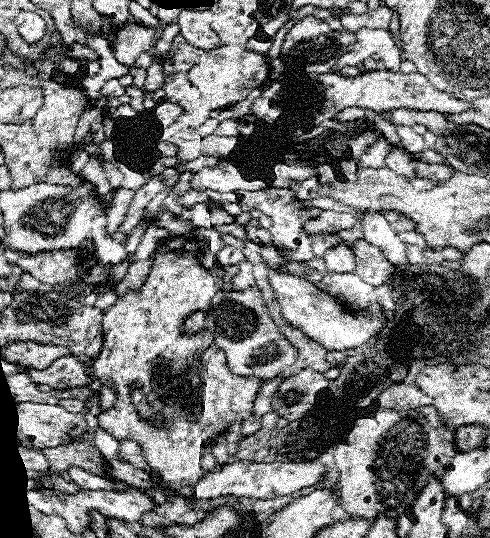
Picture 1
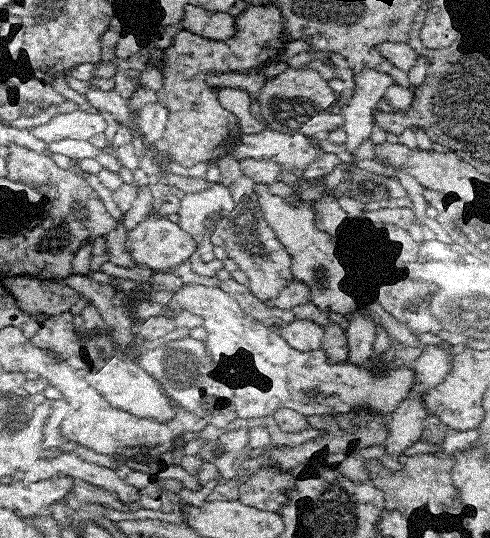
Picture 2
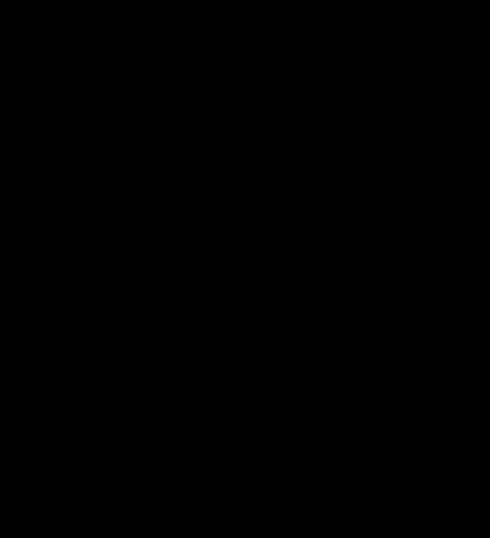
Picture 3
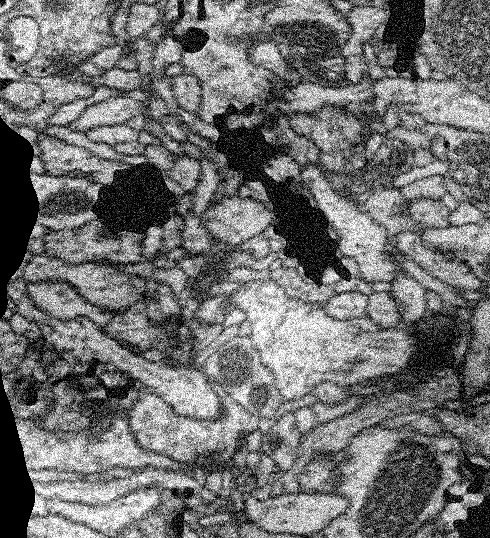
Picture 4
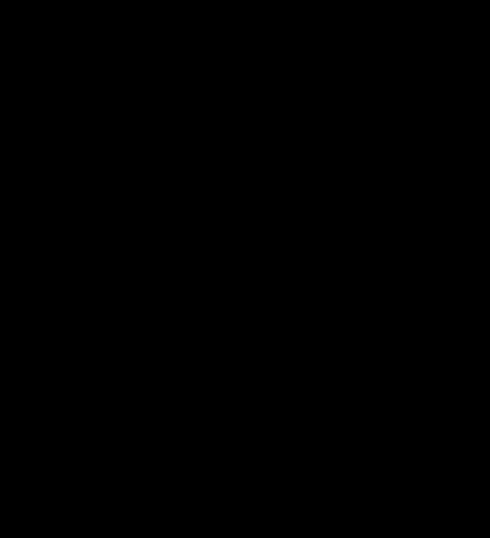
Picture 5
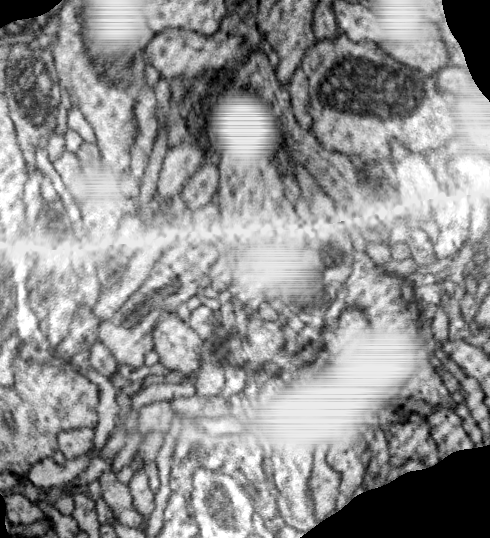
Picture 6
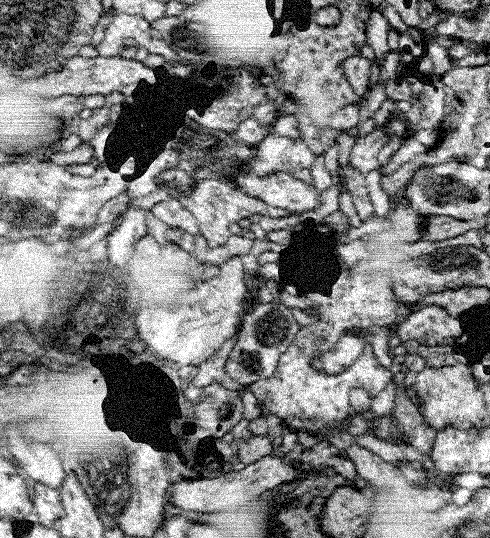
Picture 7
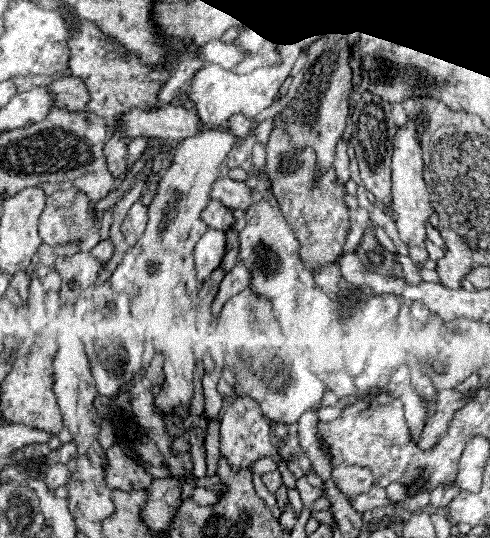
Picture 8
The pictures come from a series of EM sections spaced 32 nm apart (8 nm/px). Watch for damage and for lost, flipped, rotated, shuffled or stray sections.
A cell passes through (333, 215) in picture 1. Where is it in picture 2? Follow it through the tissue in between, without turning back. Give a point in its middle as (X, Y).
(297, 293)

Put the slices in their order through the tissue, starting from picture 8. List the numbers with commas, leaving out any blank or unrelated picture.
8, 2, 4, 6, 7, 1

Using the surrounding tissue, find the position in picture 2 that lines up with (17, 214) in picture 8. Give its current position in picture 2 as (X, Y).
(252, 531)

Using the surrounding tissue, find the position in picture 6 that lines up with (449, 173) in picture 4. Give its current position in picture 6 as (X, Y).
(46, 151)

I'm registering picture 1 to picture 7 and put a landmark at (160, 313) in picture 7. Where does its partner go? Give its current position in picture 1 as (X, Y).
(366, 309)

